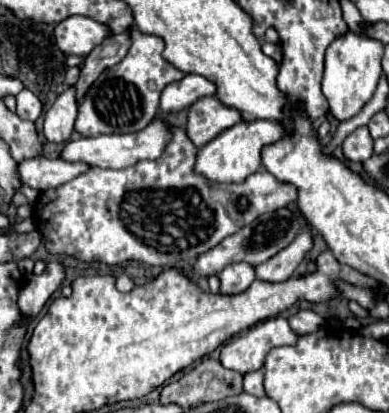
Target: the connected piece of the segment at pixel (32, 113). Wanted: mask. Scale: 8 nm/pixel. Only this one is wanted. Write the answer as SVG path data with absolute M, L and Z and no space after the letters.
M22 89L18 95L16 95L16 101L18 101L18 117L20 119L26 119L26 121L36 121L42 113L42 103L40 99L28 91L28 89Z

